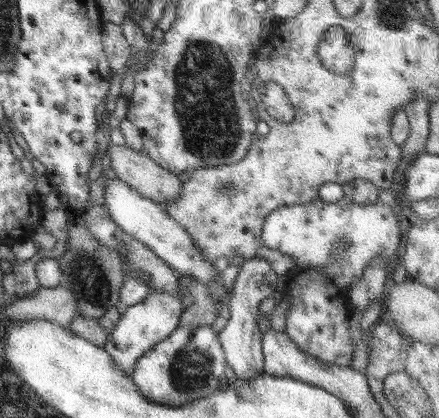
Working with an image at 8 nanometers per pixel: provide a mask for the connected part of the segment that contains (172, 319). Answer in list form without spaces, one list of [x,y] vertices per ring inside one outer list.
[[[154,290],[143,302],[127,306],[102,347],[112,357],[114,364],[124,371],[125,375],[131,376],[134,372],[134,363],[178,327],[179,318],[184,311],[185,306],[181,298]]]

